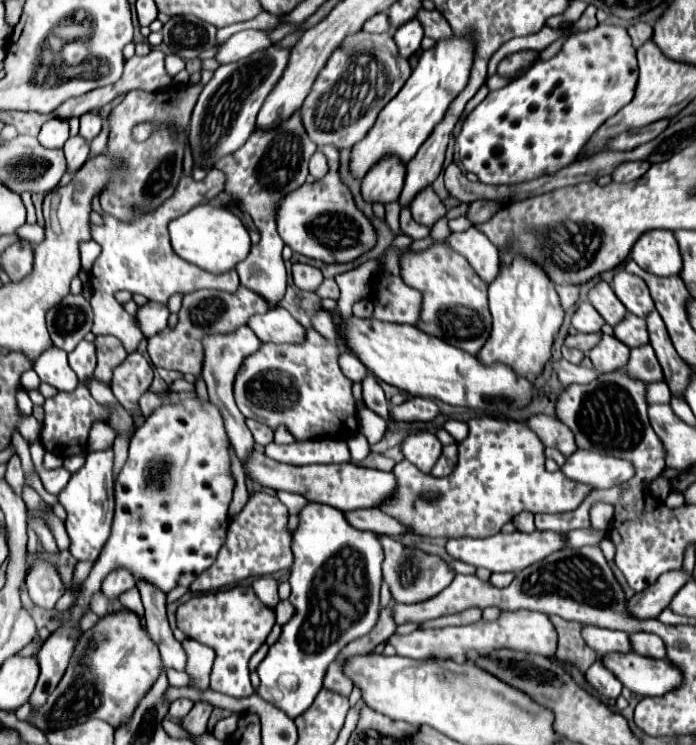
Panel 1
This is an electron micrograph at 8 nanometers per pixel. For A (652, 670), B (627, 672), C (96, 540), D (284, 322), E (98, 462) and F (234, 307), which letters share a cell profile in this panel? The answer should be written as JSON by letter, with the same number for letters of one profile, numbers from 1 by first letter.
{"A":1,"B":1,"C":2,"D":3,"E":2,"F":4}

